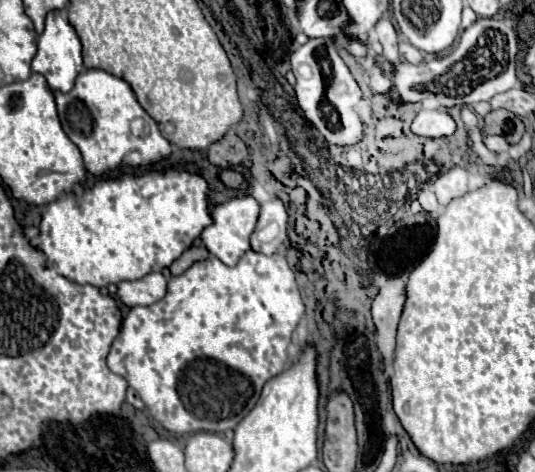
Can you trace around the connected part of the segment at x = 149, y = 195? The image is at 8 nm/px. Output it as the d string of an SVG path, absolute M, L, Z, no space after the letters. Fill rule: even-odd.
M184 165L170 167L166 171L150 169L140 175L124 173L114 179L98 179L92 189L80 193L60 195L48 205L40 223L40 245L48 257L48 265L62 263L62 275L80 285L108 287L128 279L140 279L152 271L170 267L202 233L206 225L212 225L210 209L210 185L200 173L190 173Z

